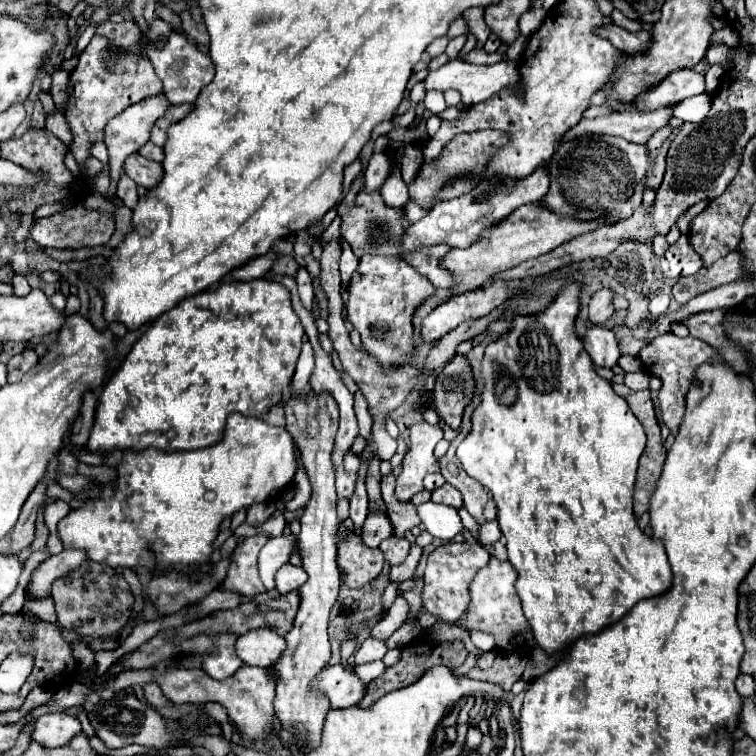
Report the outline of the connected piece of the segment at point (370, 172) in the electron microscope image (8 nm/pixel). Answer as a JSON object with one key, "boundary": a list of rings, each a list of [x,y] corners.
{"boundary":[[[386,152],[382,154],[374,154],[368,162],[368,168],[364,172],[364,186],[368,192],[376,192],[378,188],[382,188],[382,184],[386,182],[386,178],[392,174],[392,160]]]}

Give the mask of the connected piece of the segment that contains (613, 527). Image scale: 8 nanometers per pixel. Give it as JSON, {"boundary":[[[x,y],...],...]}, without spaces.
{"boundary":[[[580,282],[566,284],[542,312],[528,314],[528,316],[514,316],[510,332],[502,336],[500,340],[494,340],[486,346],[486,352],[482,358],[482,380],[484,380],[484,392],[480,396],[482,400],[472,412],[470,434],[458,446],[458,460],[462,462],[466,474],[478,480],[494,496],[494,502],[498,508],[498,524],[506,538],[508,560],[518,572],[516,592],[522,600],[524,616],[528,618],[534,630],[534,638],[538,646],[544,648],[548,654],[554,654],[556,650],[566,648],[568,644],[572,644],[584,634],[600,632],[602,628],[620,620],[638,600],[658,596],[666,592],[672,584],[672,572],[670,572],[670,564],[668,564],[662,542],[648,538],[638,528],[634,512],[632,512],[632,490],[634,490],[634,480],[636,480],[638,458],[646,448],[644,426],[640,426],[640,420],[632,414],[628,402],[612,390],[612,384],[596,374],[594,364],[588,352],[584,350],[582,340],[576,334],[576,318],[580,312],[580,292],[582,292]]]}

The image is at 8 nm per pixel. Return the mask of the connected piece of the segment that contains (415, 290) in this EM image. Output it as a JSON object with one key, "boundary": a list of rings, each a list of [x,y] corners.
{"boundary":[[[364,256],[360,258],[358,270],[352,274],[348,284],[348,318],[360,332],[362,344],[382,366],[410,364],[414,346],[414,312],[426,298],[436,292],[432,282],[422,274],[416,274],[414,266],[408,266],[402,258],[388,256]]]}

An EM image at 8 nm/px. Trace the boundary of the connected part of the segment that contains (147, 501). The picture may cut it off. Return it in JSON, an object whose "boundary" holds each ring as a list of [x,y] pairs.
{"boundary":[[[232,414],[228,418],[224,438],[216,446],[192,452],[158,452],[154,448],[144,452],[126,450],[118,468],[118,484],[110,490],[104,484],[102,498],[72,510],[58,522],[58,534],[64,548],[84,548],[88,558],[112,568],[146,566],[150,570],[166,570],[172,566],[180,572],[190,572],[190,564],[204,564],[210,560],[212,542],[218,534],[220,522],[232,518],[234,512],[256,502],[266,502],[282,494],[294,480],[298,470],[298,446],[286,428],[272,426],[264,418],[246,418]]]}

